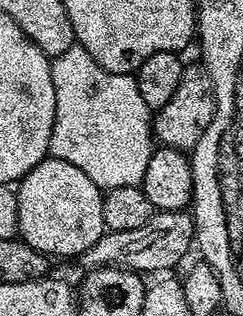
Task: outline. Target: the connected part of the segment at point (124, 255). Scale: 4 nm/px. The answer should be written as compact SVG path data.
M153 211L150 222L146 222L146 226L138 226L138 230L105 231L104 236L98 238L98 242L94 242L94 246L90 246L90 250L83 252L78 260L79 263L84 263L85 265L83 267L88 270L93 268L129 268L131 272L141 274L149 274L148 272L156 272L152 274L168 274L173 271L172 267L174 267L191 248L193 251L195 234L196 222L192 218L191 211Z

